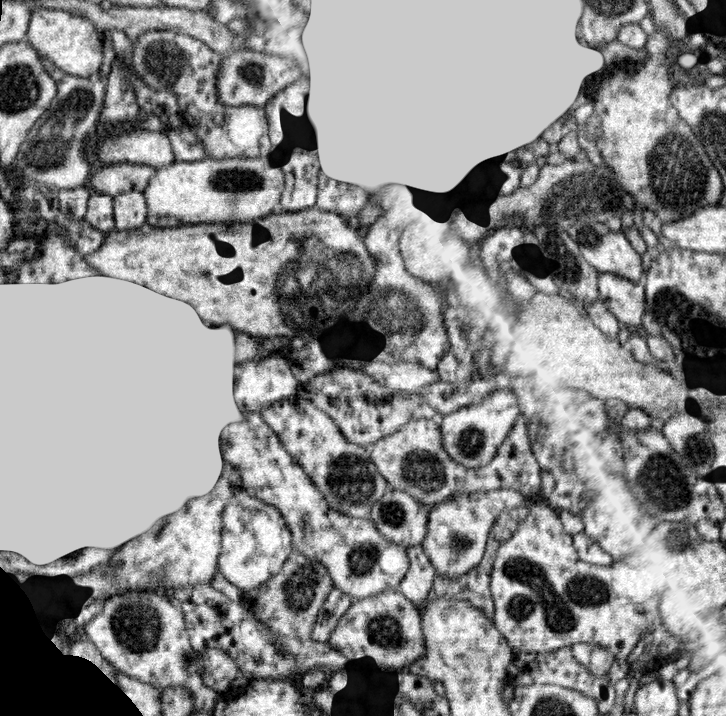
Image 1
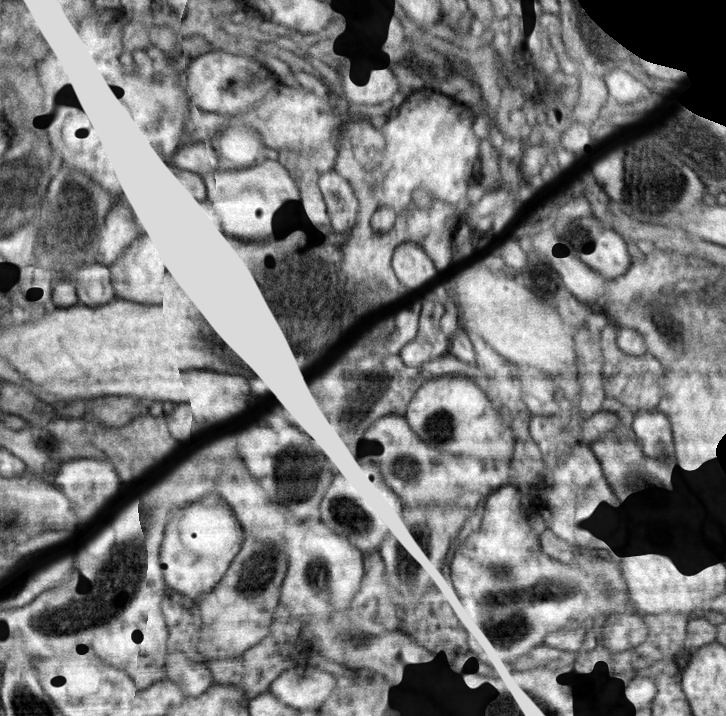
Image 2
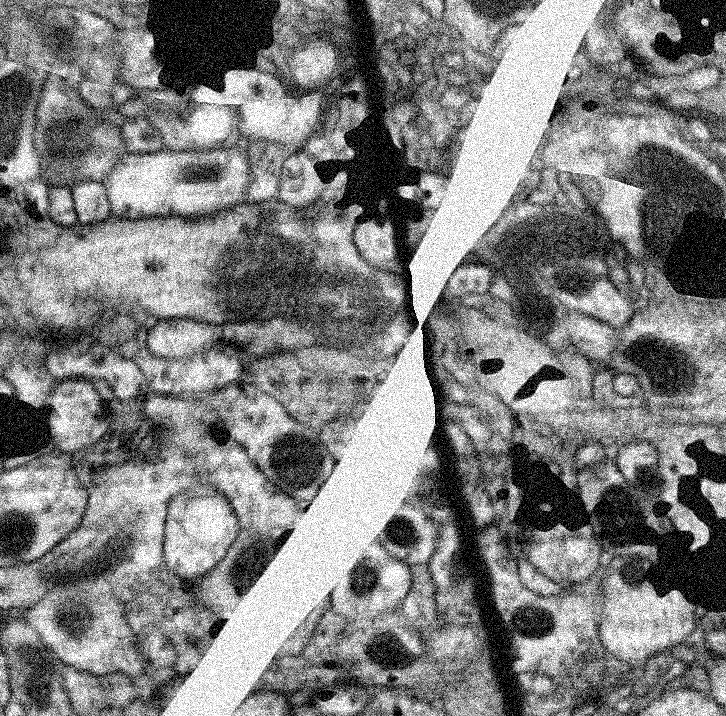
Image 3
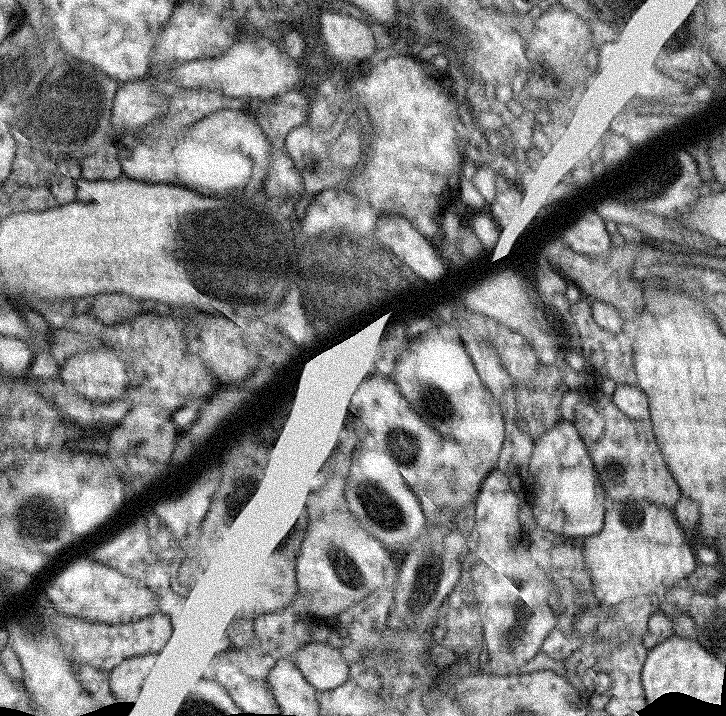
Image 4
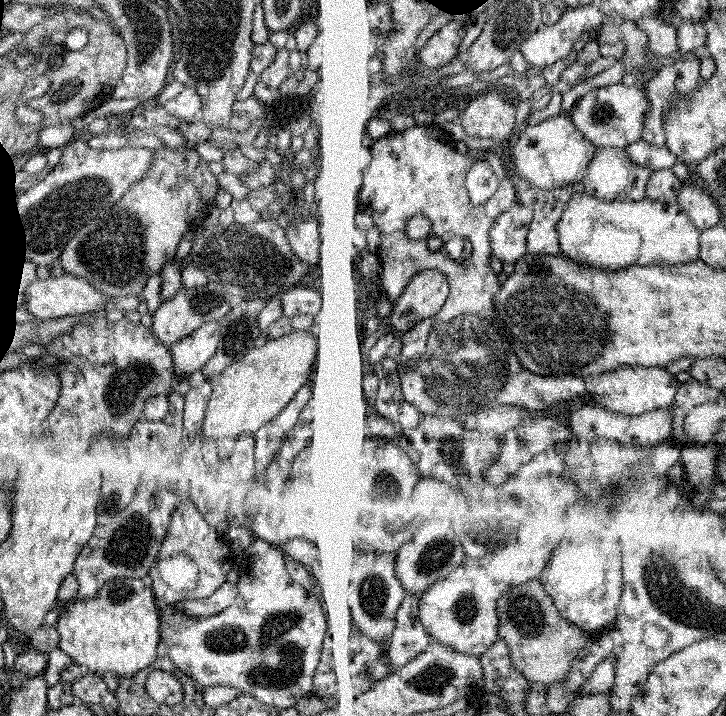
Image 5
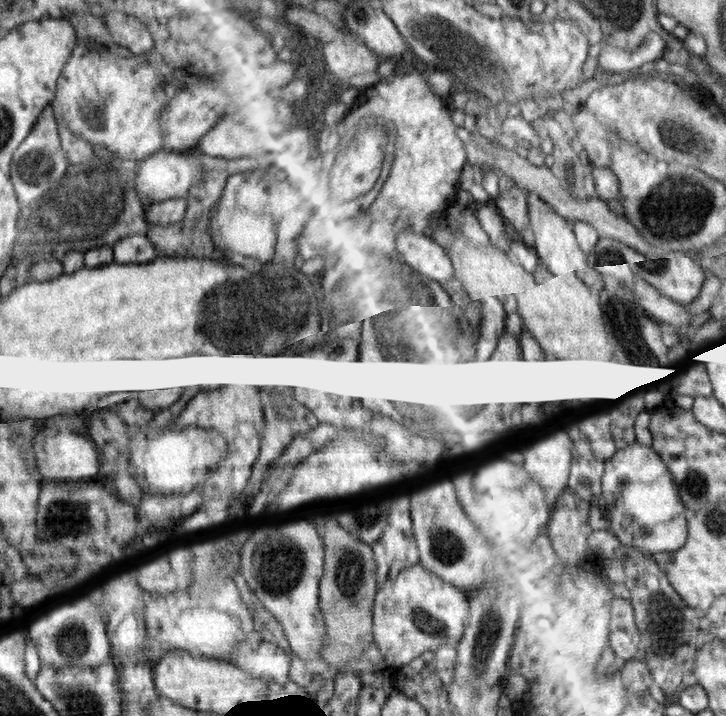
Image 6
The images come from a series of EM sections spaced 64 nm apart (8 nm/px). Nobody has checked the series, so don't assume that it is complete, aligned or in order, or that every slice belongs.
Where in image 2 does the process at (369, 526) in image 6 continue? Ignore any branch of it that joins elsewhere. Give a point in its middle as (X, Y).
(279, 454)

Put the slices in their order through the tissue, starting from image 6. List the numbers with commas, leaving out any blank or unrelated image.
6, 4, 2, 5, 3, 1

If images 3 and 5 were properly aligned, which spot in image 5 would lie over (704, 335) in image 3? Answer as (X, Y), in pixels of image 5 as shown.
(84, 353)

